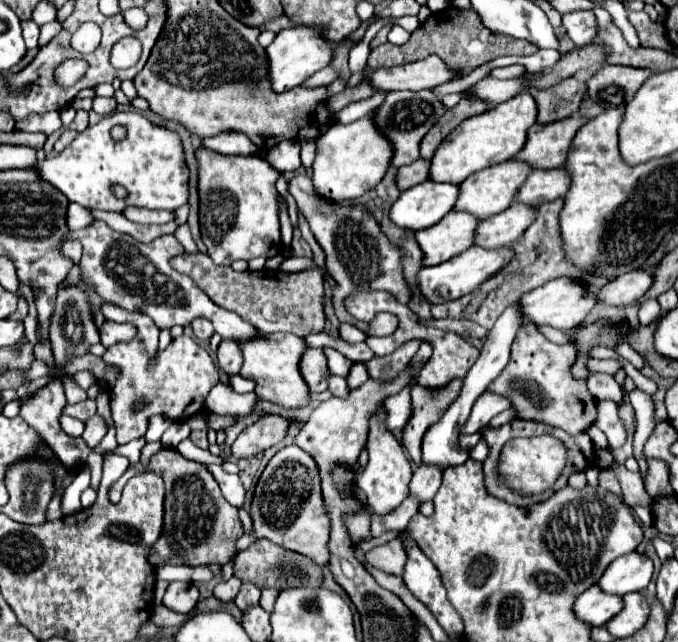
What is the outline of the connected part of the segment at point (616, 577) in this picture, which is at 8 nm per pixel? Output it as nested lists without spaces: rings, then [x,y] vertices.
[[[629,553],[617,557],[597,581],[599,589],[609,595],[625,595],[631,591],[643,591],[653,575],[653,561],[641,553]]]

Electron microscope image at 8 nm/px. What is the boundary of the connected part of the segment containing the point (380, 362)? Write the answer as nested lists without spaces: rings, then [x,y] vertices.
[[[409,341],[403,347],[399,347],[393,355],[373,357],[373,359],[365,361],[369,377],[379,379],[379,381],[393,381],[409,365],[409,361],[417,353],[419,345],[421,345],[421,341]]]

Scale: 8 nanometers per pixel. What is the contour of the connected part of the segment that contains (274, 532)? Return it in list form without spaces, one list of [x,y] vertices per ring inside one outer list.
[[[295,445],[277,451],[261,473],[251,499],[253,533],[245,533],[237,541],[237,549],[247,549],[259,539],[269,539],[279,547],[297,551],[311,557],[317,565],[329,561],[329,517],[325,517],[325,505],[321,499],[319,471],[315,461]]]

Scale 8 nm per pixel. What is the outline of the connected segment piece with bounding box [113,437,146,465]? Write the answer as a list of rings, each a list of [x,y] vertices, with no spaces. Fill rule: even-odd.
[[[141,437],[139,439],[132,440],[125,445],[118,446],[113,450],[113,452],[119,455],[126,456],[127,458],[129,458],[129,464],[135,465],[140,460],[141,450],[145,446],[145,444],[145,437]]]

